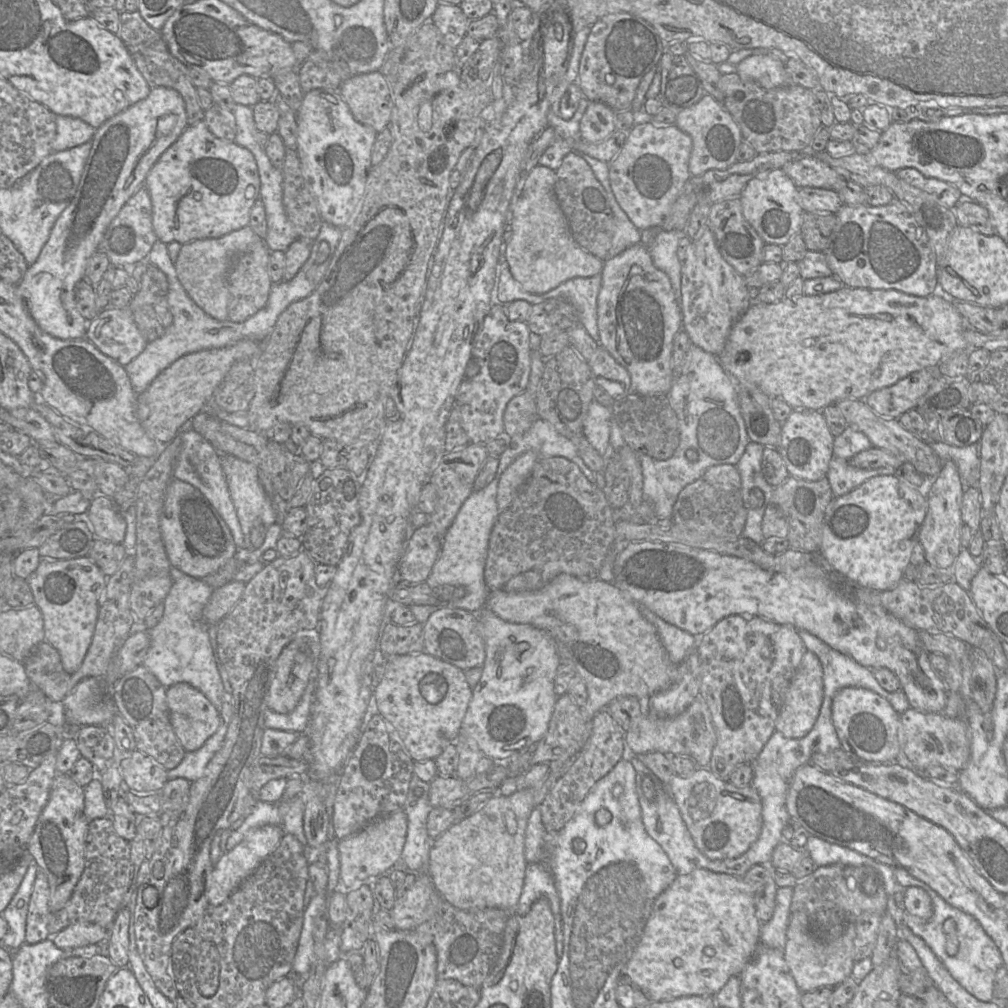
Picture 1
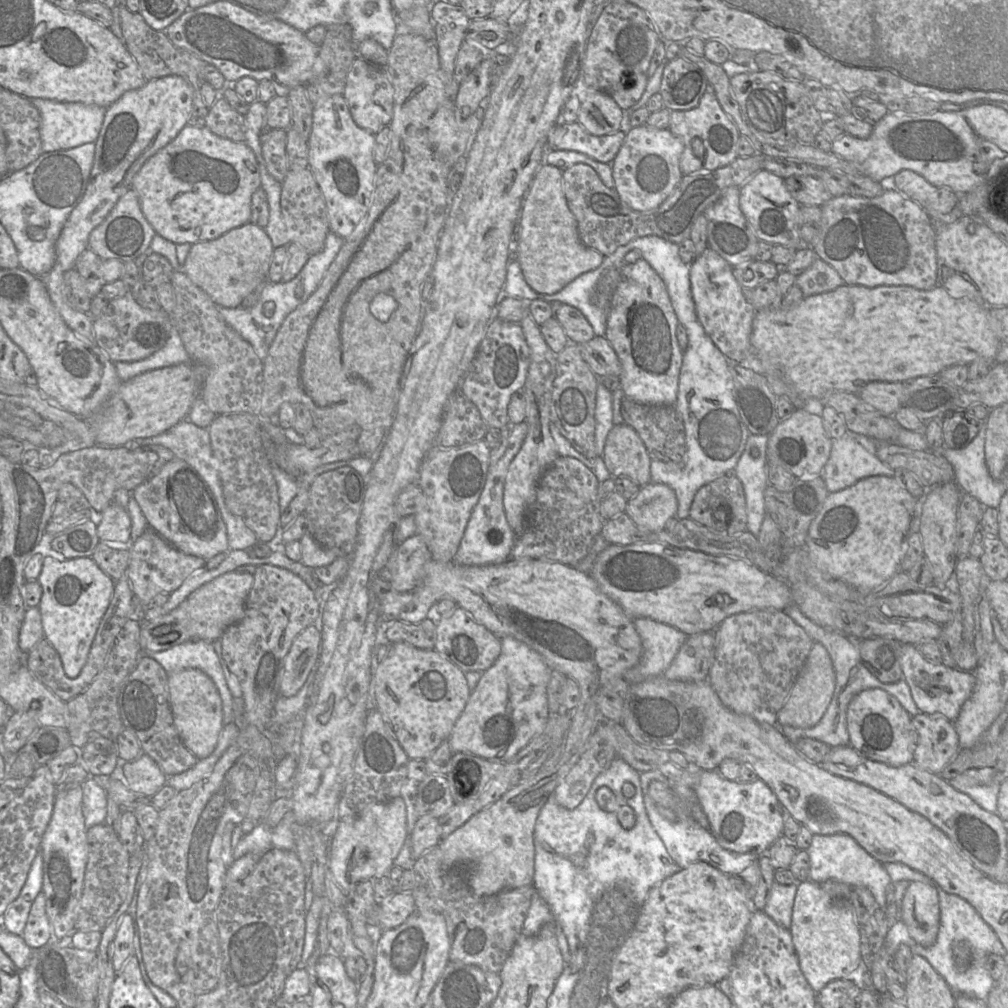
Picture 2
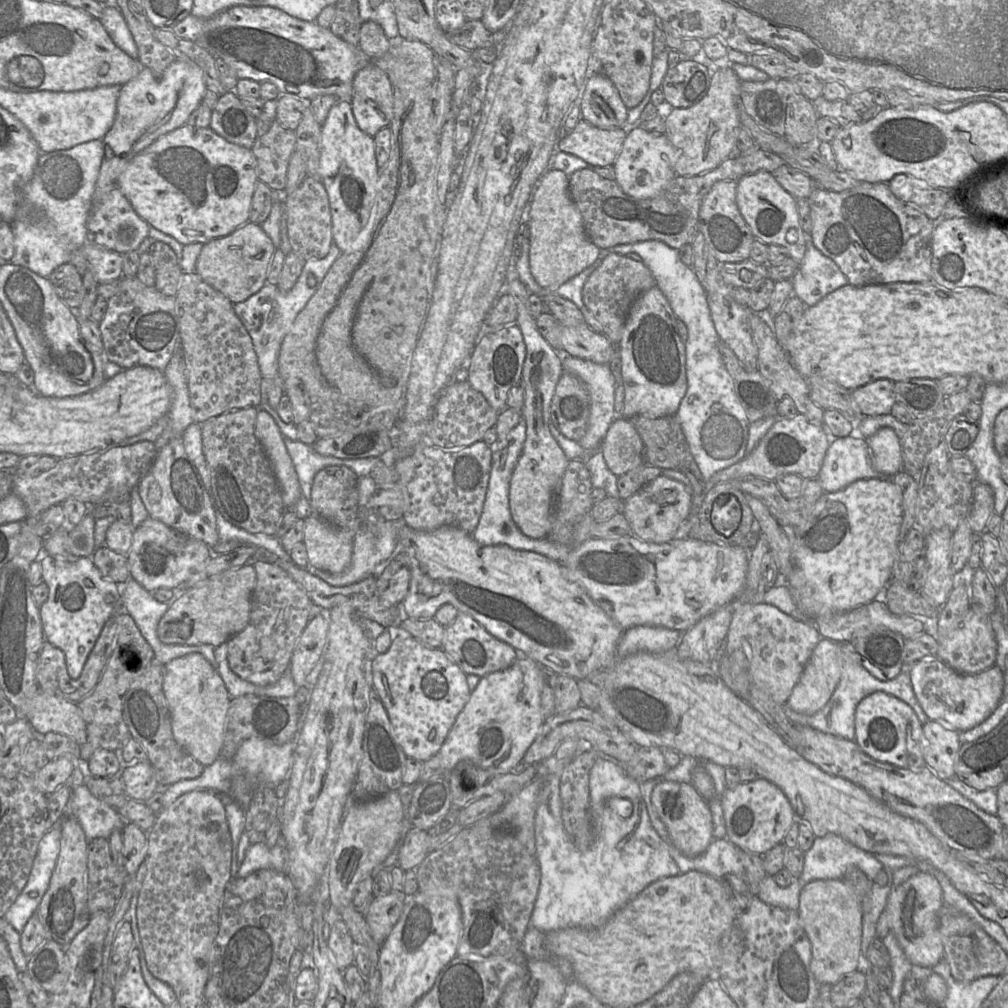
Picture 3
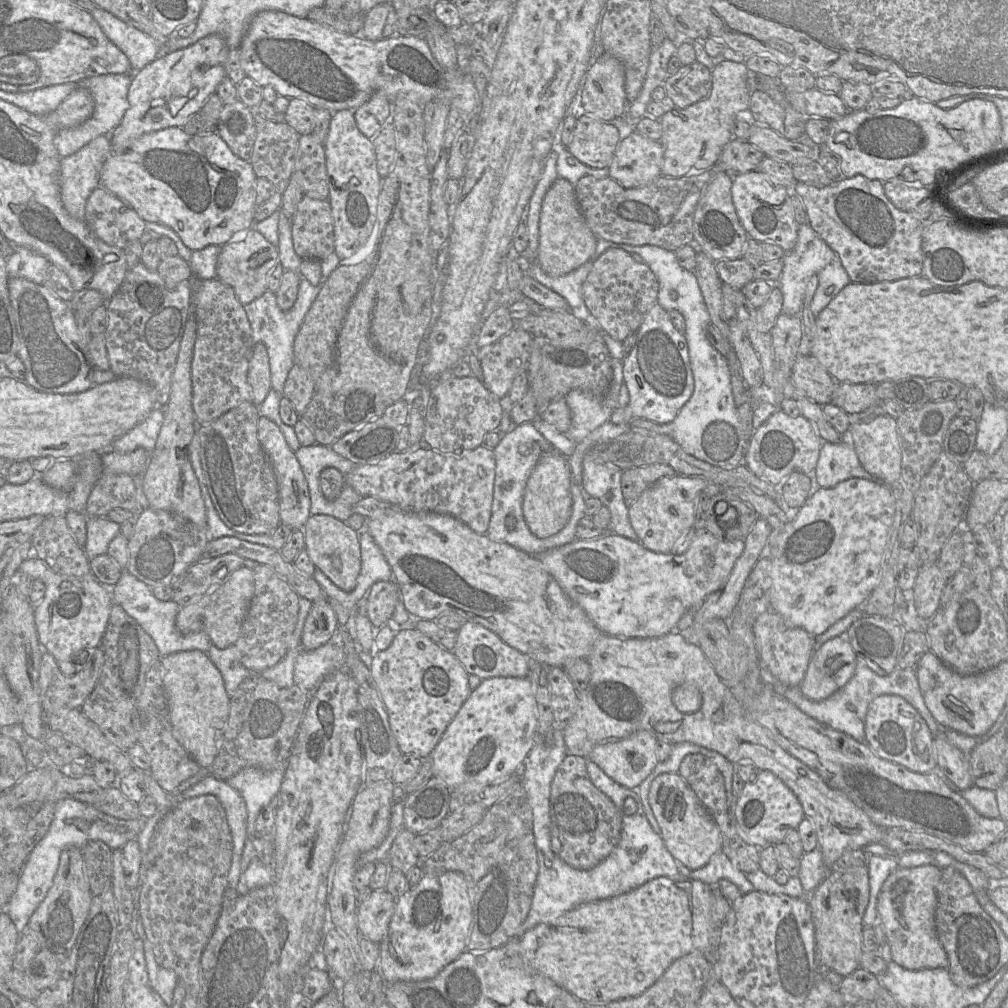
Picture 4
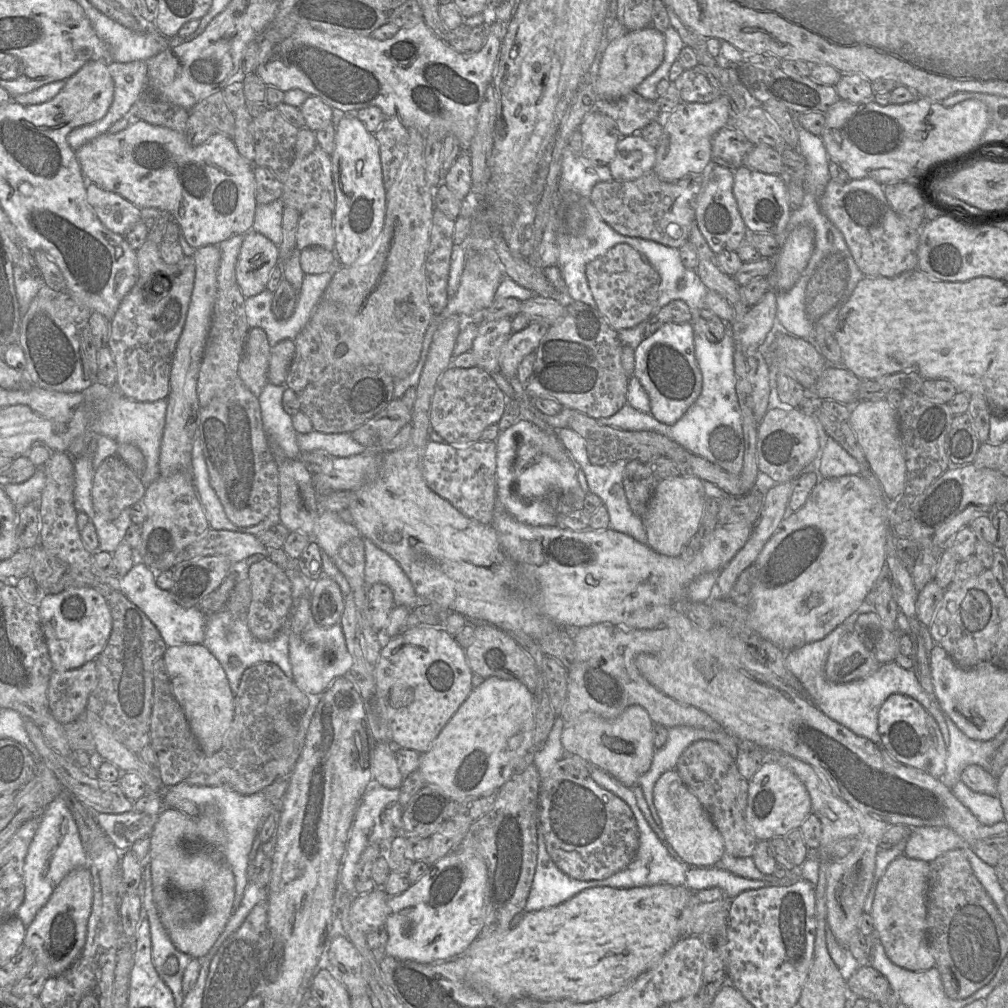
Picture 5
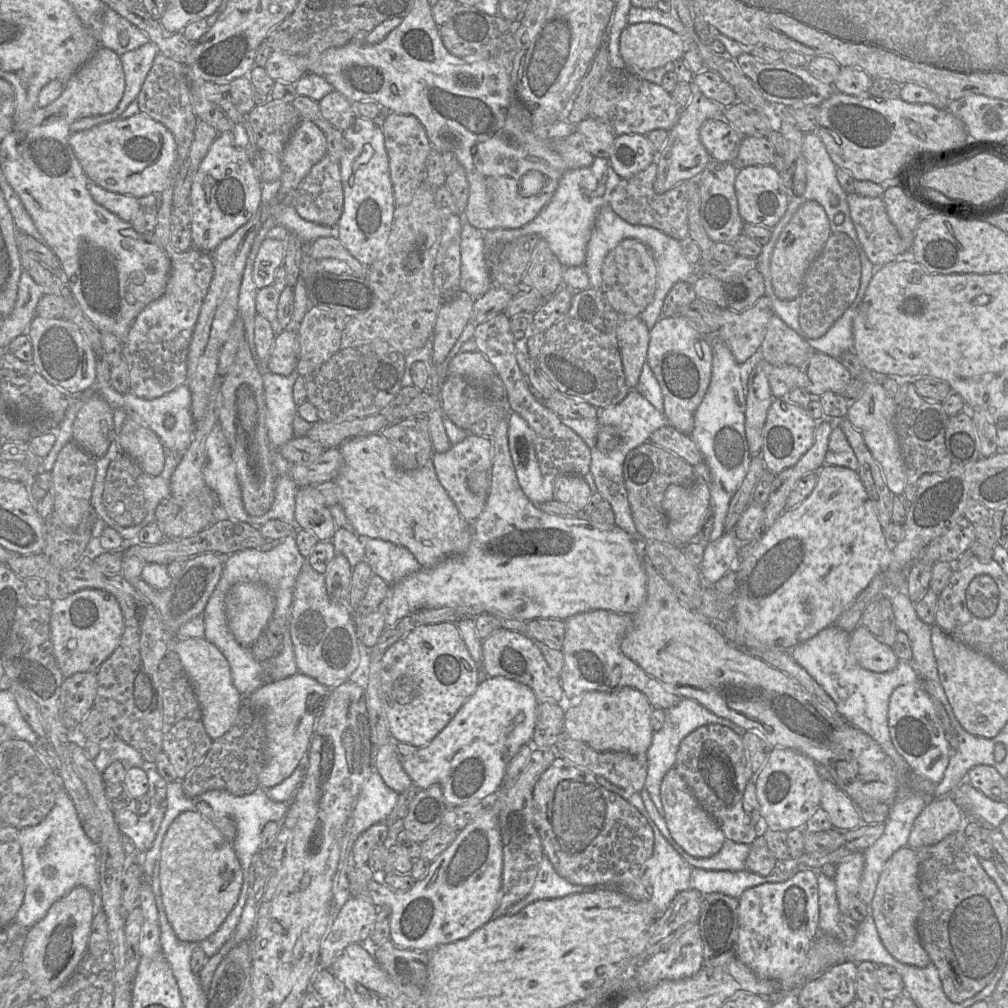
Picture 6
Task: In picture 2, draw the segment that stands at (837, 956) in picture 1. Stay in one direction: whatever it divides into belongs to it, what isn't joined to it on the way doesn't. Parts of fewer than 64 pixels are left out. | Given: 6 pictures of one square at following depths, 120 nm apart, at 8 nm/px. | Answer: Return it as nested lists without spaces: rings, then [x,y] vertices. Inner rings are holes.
[[[798,882],[789,930],[800,969],[816,993],[834,980],[853,978],[858,973],[862,960],[860,934],[848,900],[832,898],[820,883]]]

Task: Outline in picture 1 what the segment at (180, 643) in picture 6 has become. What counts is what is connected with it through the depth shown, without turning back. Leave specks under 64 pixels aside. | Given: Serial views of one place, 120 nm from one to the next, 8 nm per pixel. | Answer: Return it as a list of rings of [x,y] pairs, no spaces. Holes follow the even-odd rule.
[[[179,682],[166,690],[167,706],[174,733],[187,752],[203,746],[221,725],[218,710],[198,689]]]

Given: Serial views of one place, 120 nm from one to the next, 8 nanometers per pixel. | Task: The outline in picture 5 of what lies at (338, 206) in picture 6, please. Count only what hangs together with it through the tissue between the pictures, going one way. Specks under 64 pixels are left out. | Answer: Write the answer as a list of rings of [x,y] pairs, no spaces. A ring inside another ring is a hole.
[[[319,145],[309,155],[294,158],[281,198],[285,206],[299,213],[313,207],[327,208],[334,213],[336,194],[331,157]]]

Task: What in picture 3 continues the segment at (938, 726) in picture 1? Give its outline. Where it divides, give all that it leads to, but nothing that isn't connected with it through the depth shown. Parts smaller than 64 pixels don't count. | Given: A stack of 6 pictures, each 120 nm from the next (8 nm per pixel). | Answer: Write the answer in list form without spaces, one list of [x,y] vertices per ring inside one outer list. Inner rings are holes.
[[[929,720],[923,724],[924,759],[942,780],[955,776],[954,762],[961,742],[959,732],[943,722]]]

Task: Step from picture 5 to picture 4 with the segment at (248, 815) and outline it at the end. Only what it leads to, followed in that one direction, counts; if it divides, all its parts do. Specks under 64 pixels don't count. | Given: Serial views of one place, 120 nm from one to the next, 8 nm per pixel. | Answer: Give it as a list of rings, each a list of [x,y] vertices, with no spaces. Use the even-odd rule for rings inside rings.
[[[207,775],[204,779],[186,789],[178,798],[193,798],[212,794],[223,805],[233,839],[232,863],[228,874],[228,886],[237,889],[242,873],[241,858],[247,837],[247,808],[240,793],[225,780]]]

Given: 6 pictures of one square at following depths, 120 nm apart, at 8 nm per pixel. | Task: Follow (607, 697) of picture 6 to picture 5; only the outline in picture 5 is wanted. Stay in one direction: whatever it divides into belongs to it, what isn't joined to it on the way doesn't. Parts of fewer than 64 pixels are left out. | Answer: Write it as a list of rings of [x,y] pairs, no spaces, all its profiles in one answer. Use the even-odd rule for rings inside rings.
[[[640,705],[627,707],[618,717],[607,720],[593,712],[585,712],[565,724],[562,743],[566,755],[577,755],[590,767],[597,767],[626,787],[639,785],[641,776],[648,771],[655,753],[653,721]]]

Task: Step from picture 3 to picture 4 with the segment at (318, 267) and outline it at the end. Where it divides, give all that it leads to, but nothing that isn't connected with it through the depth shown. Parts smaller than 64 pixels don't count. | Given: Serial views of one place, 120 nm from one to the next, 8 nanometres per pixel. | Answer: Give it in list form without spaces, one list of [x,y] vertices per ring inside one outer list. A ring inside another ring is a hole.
[[[335,252],[321,260],[321,283],[312,285],[306,278],[301,277],[297,298],[288,311],[282,311],[276,302],[275,292],[266,290],[260,297],[250,303],[244,304],[244,311],[249,321],[252,338],[255,343],[264,344],[269,361],[271,389],[283,395],[283,388],[287,375],[293,366],[293,343],[299,328],[309,311],[311,305],[319,294],[324,281],[340,265],[341,260]]]

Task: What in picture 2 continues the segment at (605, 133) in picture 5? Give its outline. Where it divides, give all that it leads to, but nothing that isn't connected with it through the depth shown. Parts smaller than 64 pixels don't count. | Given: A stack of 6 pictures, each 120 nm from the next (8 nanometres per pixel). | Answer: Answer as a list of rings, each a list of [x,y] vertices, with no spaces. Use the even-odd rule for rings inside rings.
[[[578,122],[556,124],[548,134],[547,147],[553,151],[577,151],[595,161],[611,164],[625,136],[622,130],[607,135],[592,135]]]

